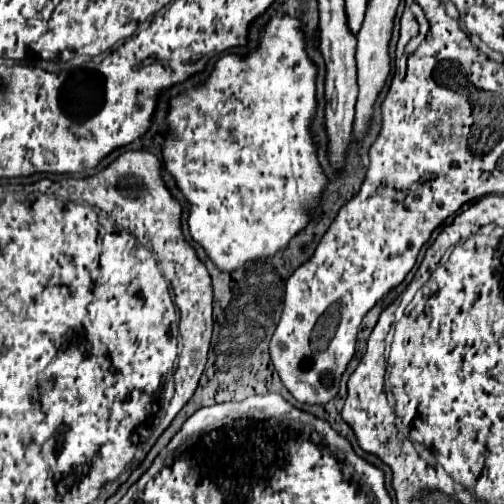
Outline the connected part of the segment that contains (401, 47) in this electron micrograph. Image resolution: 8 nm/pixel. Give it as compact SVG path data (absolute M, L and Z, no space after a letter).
M407 5L400 21L400 35L396 48L398 58L402 58L402 54L404 54L404 50L406 50L406 44L410 44L410 40L412 40L414 36L418 36L418 32L419 24Z

